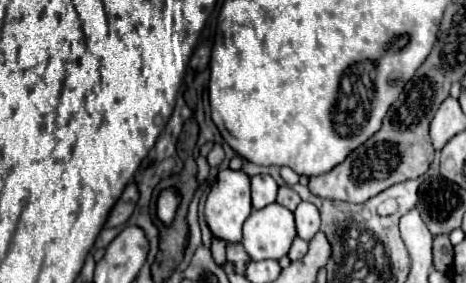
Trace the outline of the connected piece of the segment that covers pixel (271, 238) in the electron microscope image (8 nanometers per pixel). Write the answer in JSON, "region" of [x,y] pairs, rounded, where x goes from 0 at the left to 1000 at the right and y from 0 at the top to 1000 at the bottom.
{"region":[[[579,717],[567,739],[541,739],[524,788],[519,866],[545,915],[601,915],[618,901],[627,852],[635,845],[631,753],[597,717]]]}

